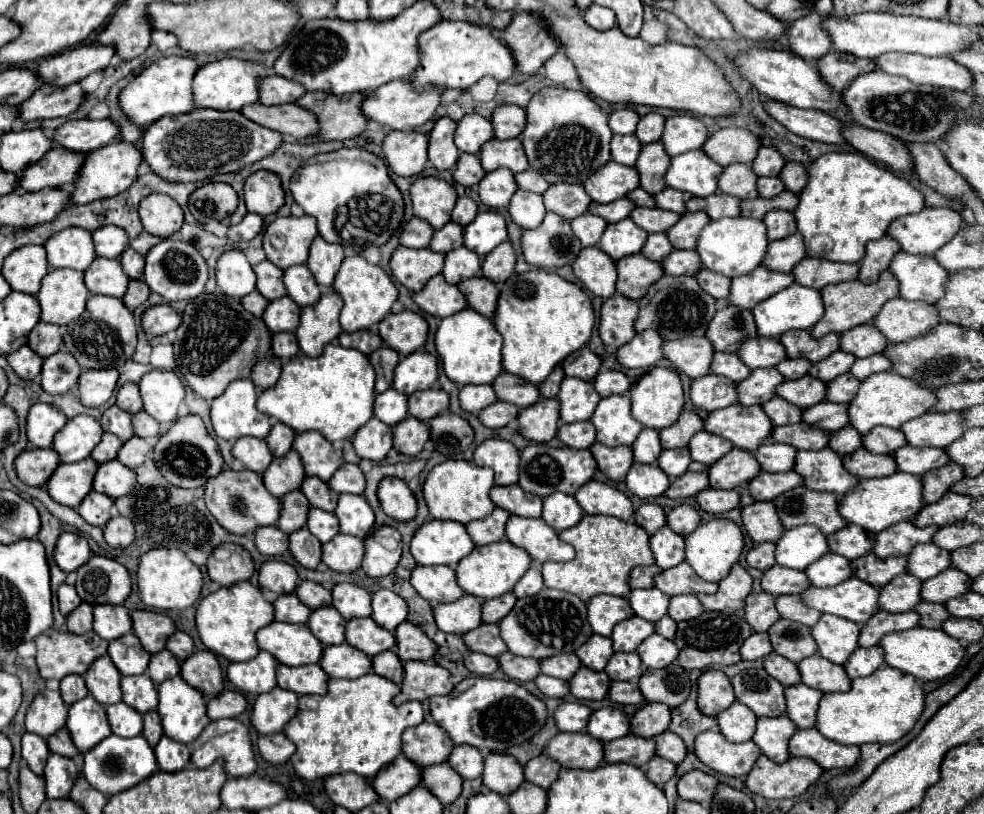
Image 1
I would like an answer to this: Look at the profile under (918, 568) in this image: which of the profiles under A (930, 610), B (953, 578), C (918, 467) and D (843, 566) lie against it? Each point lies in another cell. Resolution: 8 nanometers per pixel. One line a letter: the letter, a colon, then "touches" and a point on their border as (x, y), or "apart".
A: apart
B: touches (937, 574)
C: apart
D: apart

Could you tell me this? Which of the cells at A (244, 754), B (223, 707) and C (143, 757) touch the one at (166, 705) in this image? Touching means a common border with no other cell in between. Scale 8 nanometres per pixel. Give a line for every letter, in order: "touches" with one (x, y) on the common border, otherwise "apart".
A: touches (200, 733)
B: touches (206, 711)
C: apart

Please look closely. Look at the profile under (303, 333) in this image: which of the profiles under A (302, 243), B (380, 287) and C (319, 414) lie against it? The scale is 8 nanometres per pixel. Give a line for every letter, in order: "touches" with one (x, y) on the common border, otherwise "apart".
A: apart
B: touches (341, 309)
C: touches (319, 354)

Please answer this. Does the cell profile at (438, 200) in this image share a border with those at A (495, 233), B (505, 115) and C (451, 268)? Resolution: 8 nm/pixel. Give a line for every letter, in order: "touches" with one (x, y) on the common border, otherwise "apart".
A: apart
B: apart
C: apart

